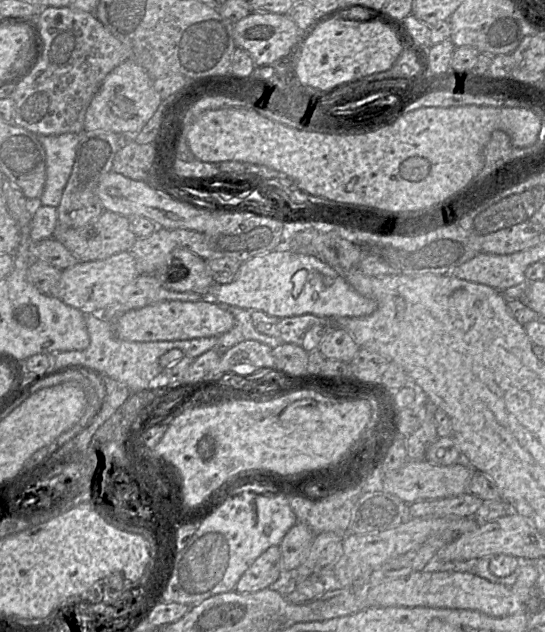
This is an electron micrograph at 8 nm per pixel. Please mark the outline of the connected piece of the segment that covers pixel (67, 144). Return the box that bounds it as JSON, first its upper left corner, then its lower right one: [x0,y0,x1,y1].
[37,133,80,208]

